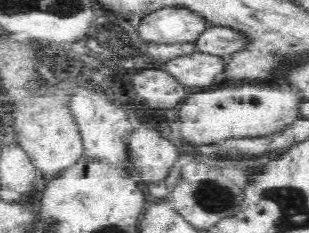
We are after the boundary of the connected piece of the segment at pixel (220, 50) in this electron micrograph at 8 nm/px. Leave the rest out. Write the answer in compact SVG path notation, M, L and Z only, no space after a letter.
M207 26L194 42L197 53L227 58L243 49L246 40L235 31L227 27Z

